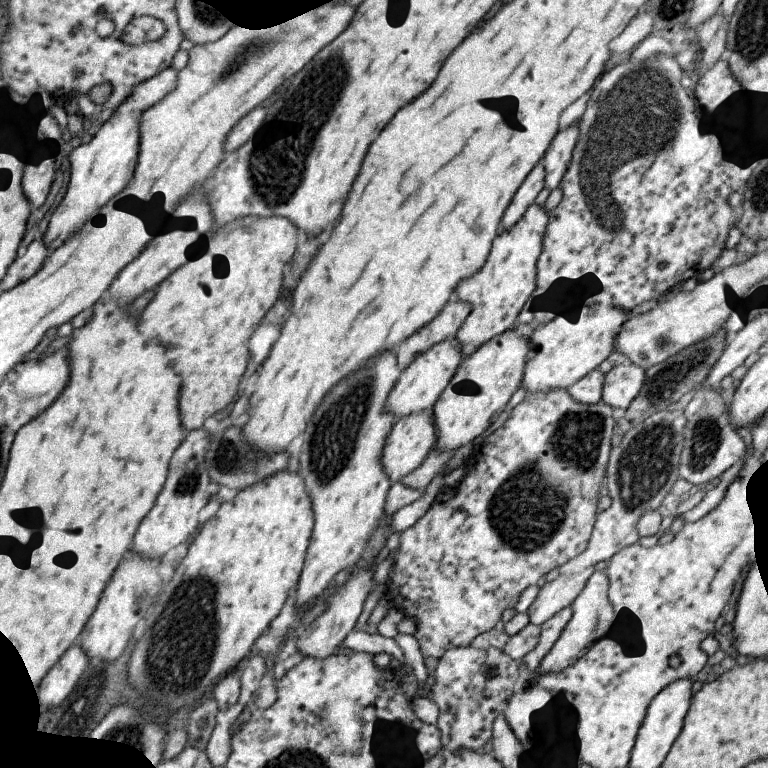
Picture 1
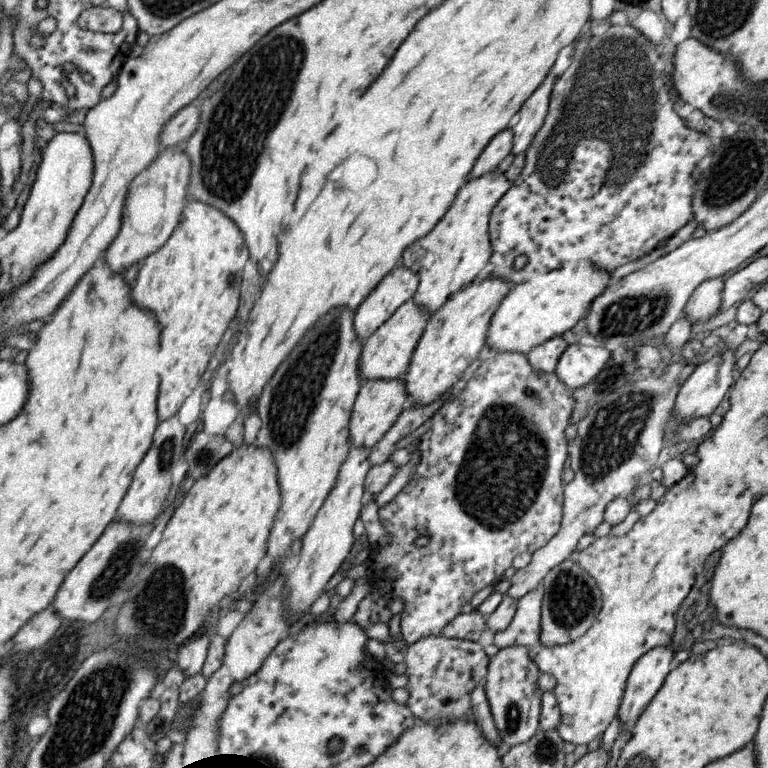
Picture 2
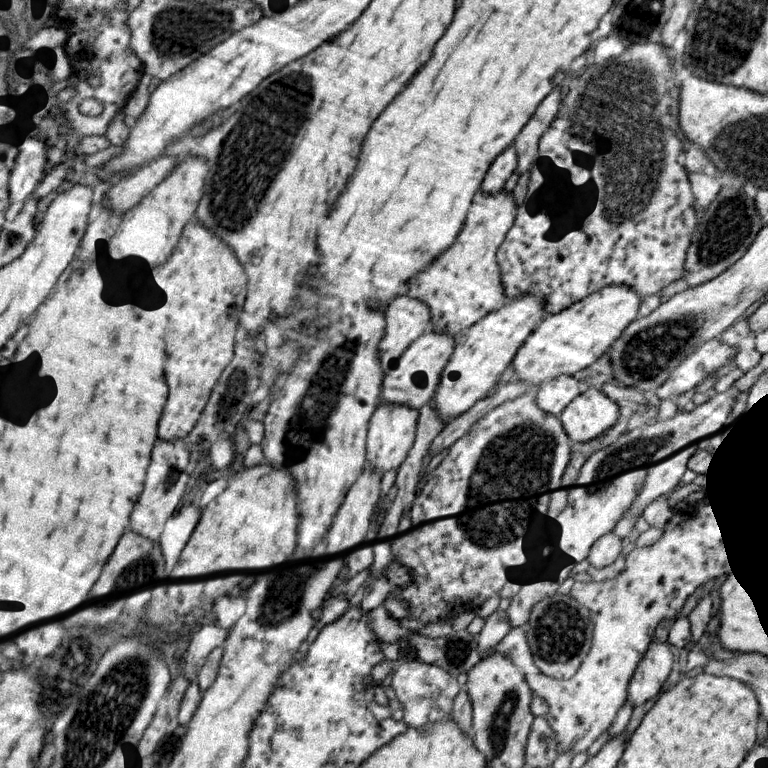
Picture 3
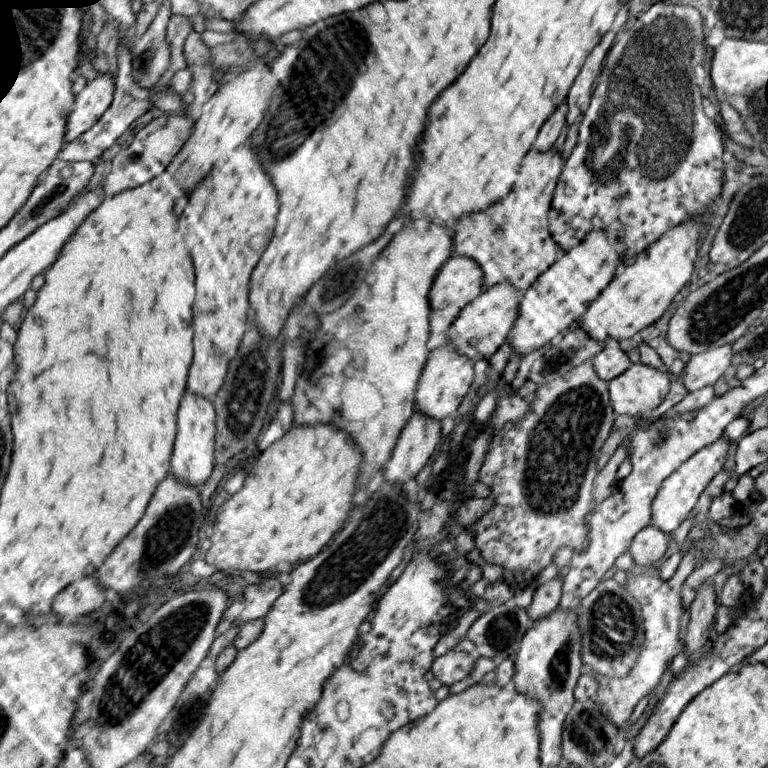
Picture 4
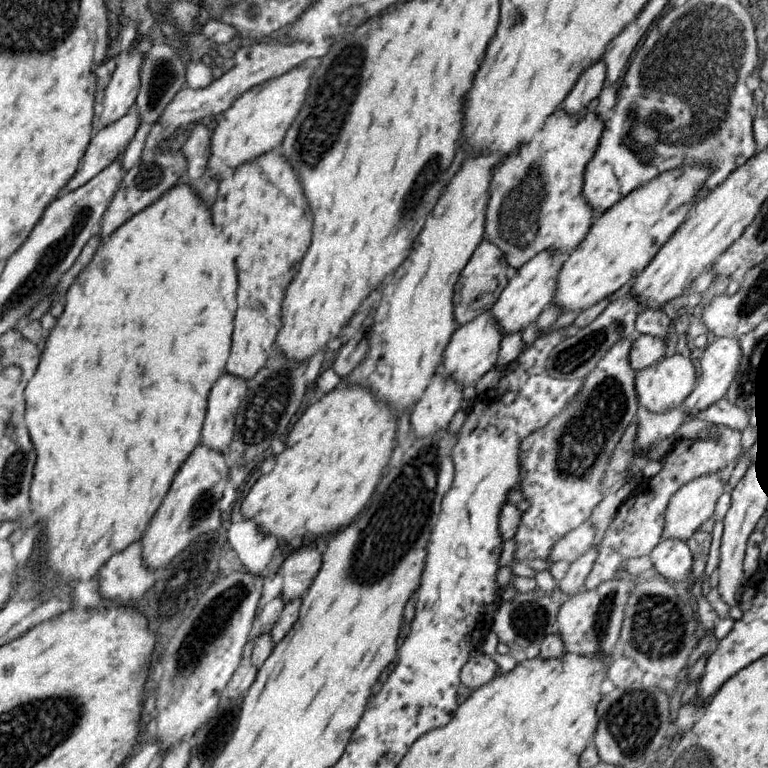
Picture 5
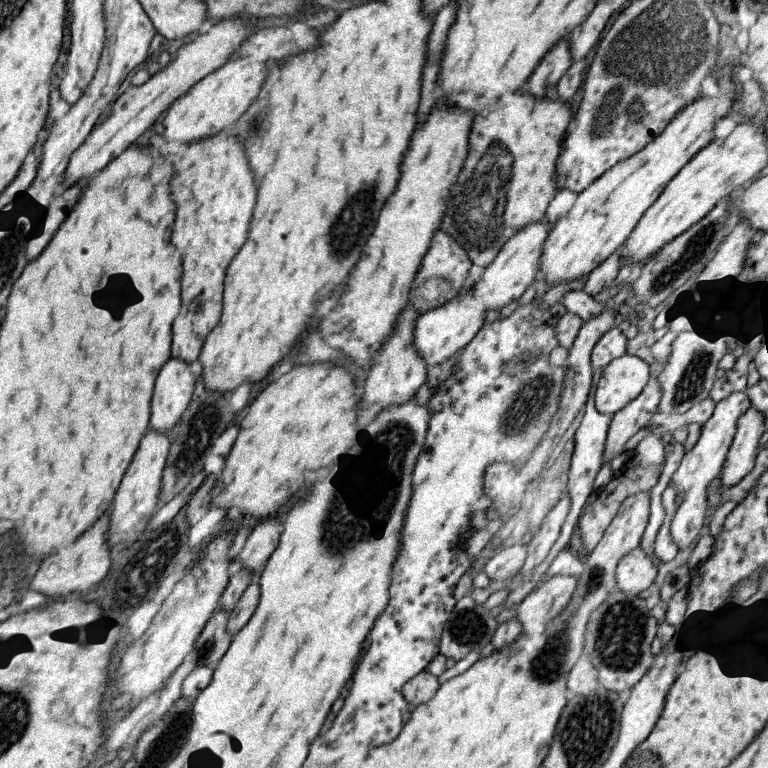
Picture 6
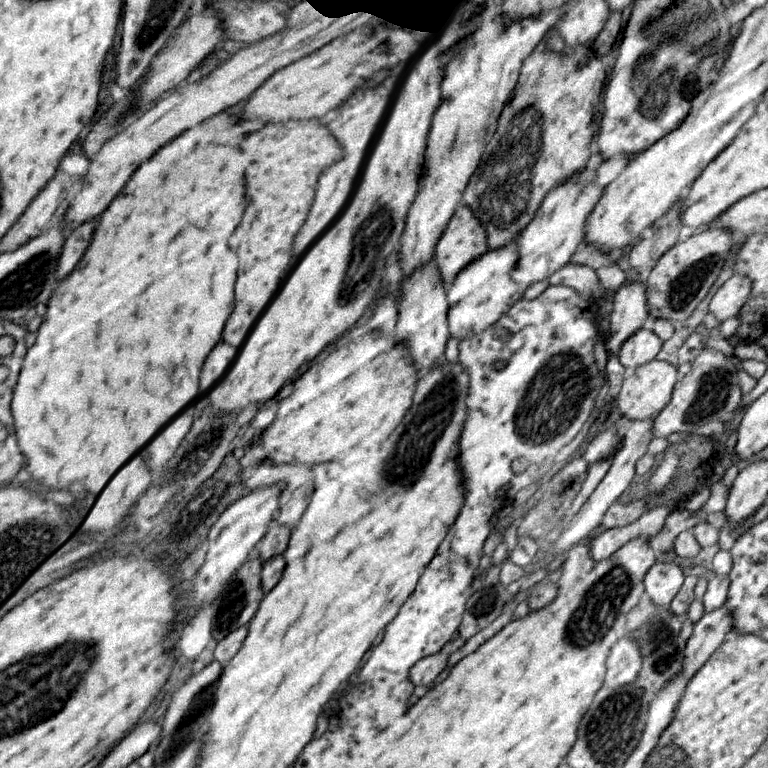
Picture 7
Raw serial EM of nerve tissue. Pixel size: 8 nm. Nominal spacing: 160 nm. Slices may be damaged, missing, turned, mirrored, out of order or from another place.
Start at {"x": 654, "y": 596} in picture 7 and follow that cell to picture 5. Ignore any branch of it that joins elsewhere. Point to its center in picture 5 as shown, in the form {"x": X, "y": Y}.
{"x": 671, "y": 558}

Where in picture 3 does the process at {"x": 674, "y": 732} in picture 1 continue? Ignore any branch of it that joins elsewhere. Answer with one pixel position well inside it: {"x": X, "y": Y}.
{"x": 657, "y": 662}

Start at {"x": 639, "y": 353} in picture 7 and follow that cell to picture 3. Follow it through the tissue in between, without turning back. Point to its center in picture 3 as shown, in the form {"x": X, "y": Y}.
{"x": 552, "y": 397}

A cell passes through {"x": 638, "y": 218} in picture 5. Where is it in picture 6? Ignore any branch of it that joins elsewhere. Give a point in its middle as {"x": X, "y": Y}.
{"x": 603, "y": 216}

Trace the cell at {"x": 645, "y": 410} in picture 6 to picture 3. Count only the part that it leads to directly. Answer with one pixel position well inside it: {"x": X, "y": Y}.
{"x": 708, "y": 356}

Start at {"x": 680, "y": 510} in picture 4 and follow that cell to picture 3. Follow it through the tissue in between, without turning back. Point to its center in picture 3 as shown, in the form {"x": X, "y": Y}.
{"x": 664, "y": 471}

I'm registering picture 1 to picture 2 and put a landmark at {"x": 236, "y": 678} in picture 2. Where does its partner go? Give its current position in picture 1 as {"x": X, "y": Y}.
{"x": 273, "y": 687}

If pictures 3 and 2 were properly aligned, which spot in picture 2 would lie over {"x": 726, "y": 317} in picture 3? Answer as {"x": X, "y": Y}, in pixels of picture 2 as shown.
{"x": 727, "y": 267}

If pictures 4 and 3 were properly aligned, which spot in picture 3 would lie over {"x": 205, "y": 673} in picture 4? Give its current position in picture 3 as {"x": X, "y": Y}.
{"x": 171, "y": 700}

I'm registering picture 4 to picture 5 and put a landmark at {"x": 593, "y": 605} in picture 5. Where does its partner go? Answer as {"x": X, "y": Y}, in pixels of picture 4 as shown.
{"x": 570, "y": 609}

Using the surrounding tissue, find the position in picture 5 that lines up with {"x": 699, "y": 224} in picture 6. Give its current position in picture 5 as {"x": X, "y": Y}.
{"x": 751, "y": 224}

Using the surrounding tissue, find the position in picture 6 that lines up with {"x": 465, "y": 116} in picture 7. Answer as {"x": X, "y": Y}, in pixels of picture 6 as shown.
{"x": 438, "y": 132}

